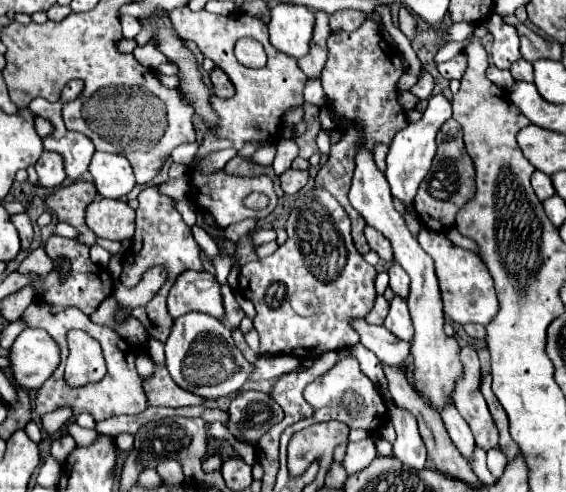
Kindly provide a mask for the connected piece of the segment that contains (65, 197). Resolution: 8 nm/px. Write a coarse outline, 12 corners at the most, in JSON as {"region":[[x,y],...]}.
{"region":[[74,181],[44,197],[58,221],[78,229],[76,241],[96,245],[84,209],[96,199],[90,181]]}

